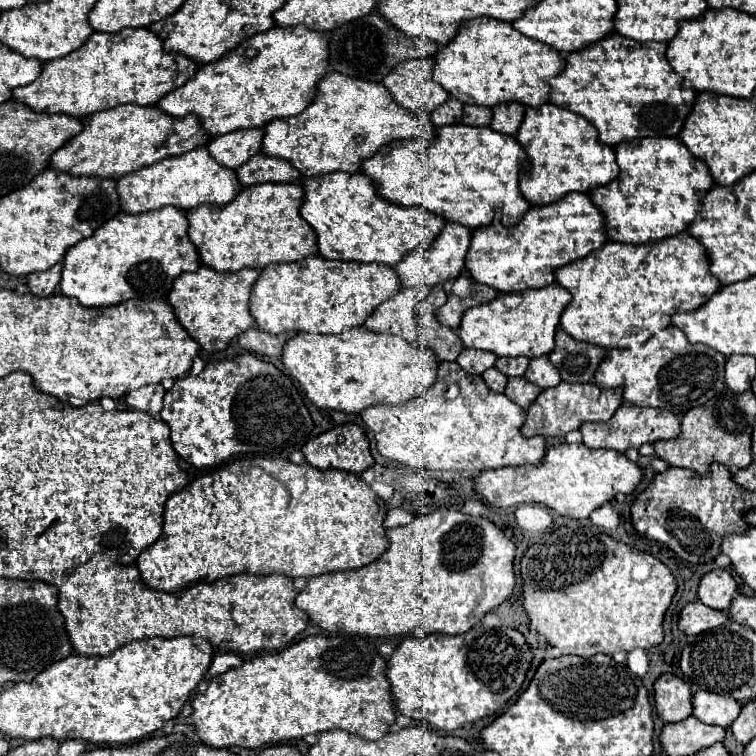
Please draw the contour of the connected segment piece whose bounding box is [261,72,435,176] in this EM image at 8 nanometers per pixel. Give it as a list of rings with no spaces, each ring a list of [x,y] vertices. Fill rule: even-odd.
[[[327,72],[319,84],[317,84],[317,92],[311,100],[311,104],[297,116],[291,118],[275,118],[271,122],[267,122],[263,126],[265,136],[263,136],[263,154],[267,156],[275,156],[275,158],[283,158],[289,164],[293,164],[303,176],[321,176],[321,174],[329,174],[329,172],[357,172],[359,164],[363,158],[373,156],[383,144],[389,144],[393,140],[405,140],[405,138],[419,138],[423,136],[425,140],[433,140],[435,130],[433,130],[433,122],[427,116],[413,116],[409,112],[405,112],[403,108],[399,108],[391,94],[385,90],[383,84],[377,82],[367,82],[367,80],[357,80],[339,72]]]

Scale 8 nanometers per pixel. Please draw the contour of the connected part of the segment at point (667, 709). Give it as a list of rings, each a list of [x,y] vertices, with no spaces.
[[[675,674],[655,680],[655,710],[663,722],[679,722],[691,716],[691,688]]]

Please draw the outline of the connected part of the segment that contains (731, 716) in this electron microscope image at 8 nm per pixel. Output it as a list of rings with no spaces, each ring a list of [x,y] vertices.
[[[699,690],[693,694],[693,716],[703,720],[705,724],[719,724],[729,728],[737,718],[741,704],[733,698]]]

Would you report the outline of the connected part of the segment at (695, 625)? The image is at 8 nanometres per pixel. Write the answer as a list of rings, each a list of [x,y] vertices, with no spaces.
[[[693,602],[693,604],[687,604],[687,606],[679,612],[677,628],[679,628],[683,634],[701,634],[701,632],[705,632],[705,630],[711,630],[711,628],[721,626],[721,624],[727,622],[727,620],[729,620],[727,612],[709,608],[709,606],[705,606],[705,604],[701,604],[701,602]]]

